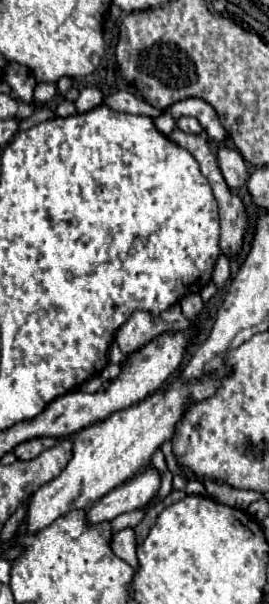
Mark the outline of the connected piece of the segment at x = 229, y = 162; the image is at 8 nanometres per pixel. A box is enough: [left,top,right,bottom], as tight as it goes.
[216,145,248,189]

